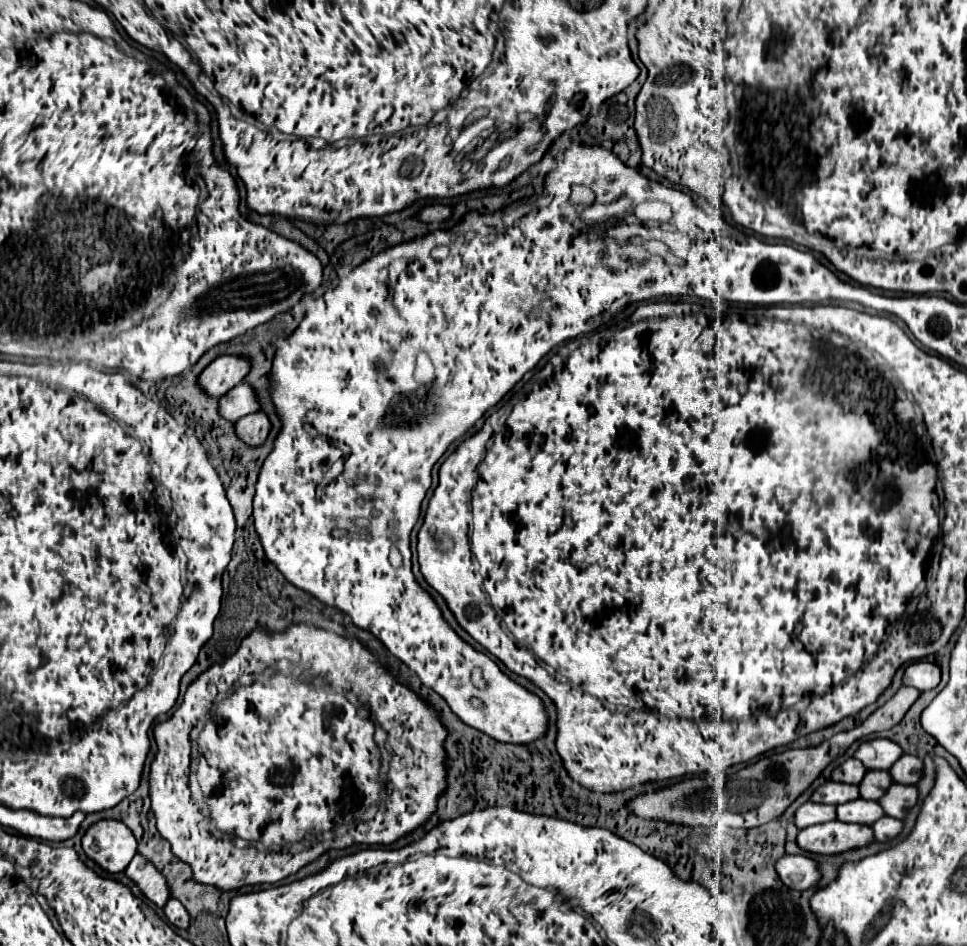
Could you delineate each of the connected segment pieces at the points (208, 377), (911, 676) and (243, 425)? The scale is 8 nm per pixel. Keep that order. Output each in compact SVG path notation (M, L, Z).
M221 355L201 373L199 383L209 395L221 397L229 389L239 385L247 377L249 371L251 371L249 357Z
M929 661L911 663L903 675L903 685L917 687L919 691L935 689L939 681L941 681L941 669L937 663L929 663Z
M257 411L257 413L251 413L243 419L239 419L235 423L235 429L237 429L239 439L243 439L251 447L257 447L267 439L267 435L271 431L271 421L263 411Z

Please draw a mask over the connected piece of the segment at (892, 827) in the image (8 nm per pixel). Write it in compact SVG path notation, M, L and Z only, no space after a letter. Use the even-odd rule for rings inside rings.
M883 817L881 821L873 823L873 831L875 831L875 839L885 843L885 841L891 841L895 839L903 829L903 821L899 819L893 819L893 817Z

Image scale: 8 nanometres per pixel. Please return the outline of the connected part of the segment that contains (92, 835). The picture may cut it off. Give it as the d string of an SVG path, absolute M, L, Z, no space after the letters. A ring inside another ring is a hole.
M99 821L87 829L83 835L83 851L93 859L101 869L109 873L121 873L133 859L137 843L133 833L121 821ZM97 841L99 851L93 851L91 845Z

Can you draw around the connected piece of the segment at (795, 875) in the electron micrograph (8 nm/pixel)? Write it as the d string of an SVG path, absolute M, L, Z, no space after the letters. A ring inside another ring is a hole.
M785 855L777 861L777 873L781 881L797 891L807 891L819 879L819 863L805 855Z

